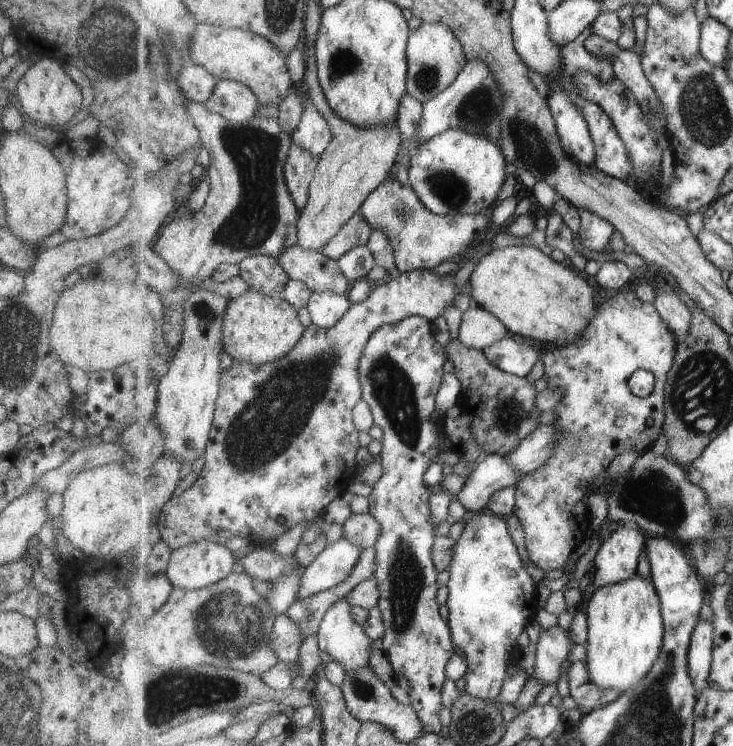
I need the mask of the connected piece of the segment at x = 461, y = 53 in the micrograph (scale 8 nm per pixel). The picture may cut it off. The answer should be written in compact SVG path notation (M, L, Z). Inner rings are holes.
M422 23L411 31L408 42L408 93L425 104L437 94L445 92L465 68L468 56L461 40L447 24Z

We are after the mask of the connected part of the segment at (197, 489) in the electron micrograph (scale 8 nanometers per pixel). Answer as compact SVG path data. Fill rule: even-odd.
M415 269L406 273L400 273L396 277L390 278L389 282L375 287L365 301L351 305L347 314L333 326L333 328L321 328L315 324L306 327L303 338L300 343L287 356L279 360L273 360L267 364L251 364L243 360L233 360L233 364L227 370L224 370L221 381L221 390L216 402L216 415L213 420L213 430L209 434L207 450L205 450L205 462L203 470L200 472L197 480L182 494L169 499L169 502L158 509L156 515L156 544L160 550L160 556L183 548L189 544L195 544L201 540L207 540L214 543L225 544L231 538L247 538L253 546L271 546L272 540L285 534L300 522L313 521L313 518L322 515L324 508L327 508L337 496L346 492L347 488L353 482L357 475L358 462L357 454L359 452L359 429L353 418L355 406L362 399L362 384L360 379L360 360L364 355L365 346L369 342L370 336L381 328L383 324L395 323L409 316L419 315L427 320L443 316L447 307L453 306L453 300L459 294L457 282L455 282L453 273L439 275L429 269ZM278 517L284 518L283 525L276 522Z

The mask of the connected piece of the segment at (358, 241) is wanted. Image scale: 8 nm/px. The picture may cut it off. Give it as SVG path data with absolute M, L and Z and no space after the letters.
M357 213L320 251L338 261L349 250L367 245L374 231L372 223Z

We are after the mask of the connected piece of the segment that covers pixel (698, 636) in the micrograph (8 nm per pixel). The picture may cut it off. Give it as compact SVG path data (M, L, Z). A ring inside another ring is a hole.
M701 620L696 631L692 634L689 647L689 674L693 677L693 684L697 688L697 696L703 694L705 688L710 687L709 677L713 660L714 624Z

